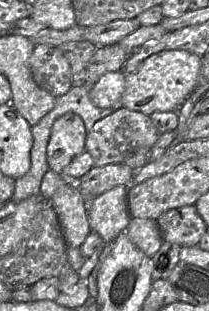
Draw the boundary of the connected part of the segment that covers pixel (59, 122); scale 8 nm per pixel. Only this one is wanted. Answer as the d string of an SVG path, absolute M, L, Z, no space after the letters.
M67 112L57 118L46 150L49 170L63 175L64 168L85 150L86 135L87 130L79 115Z

